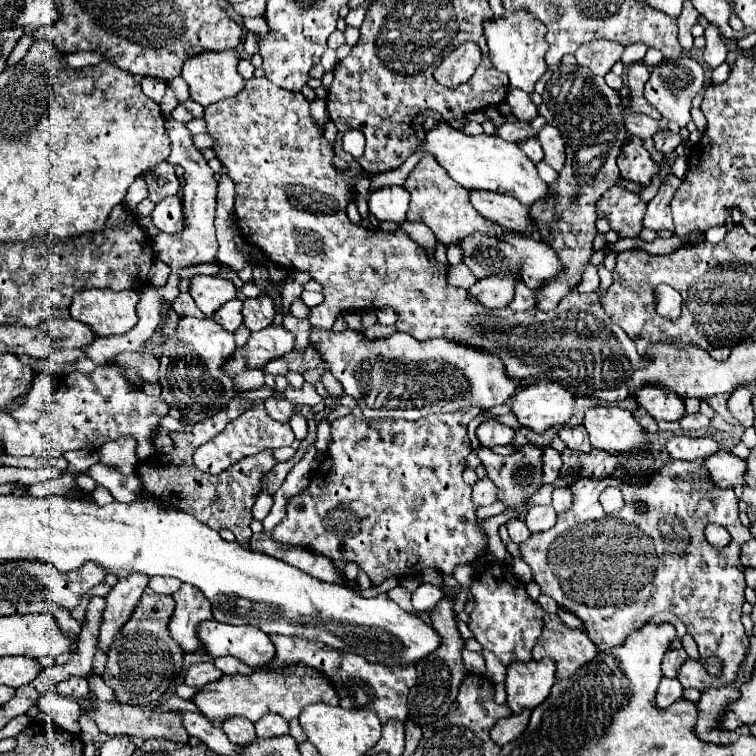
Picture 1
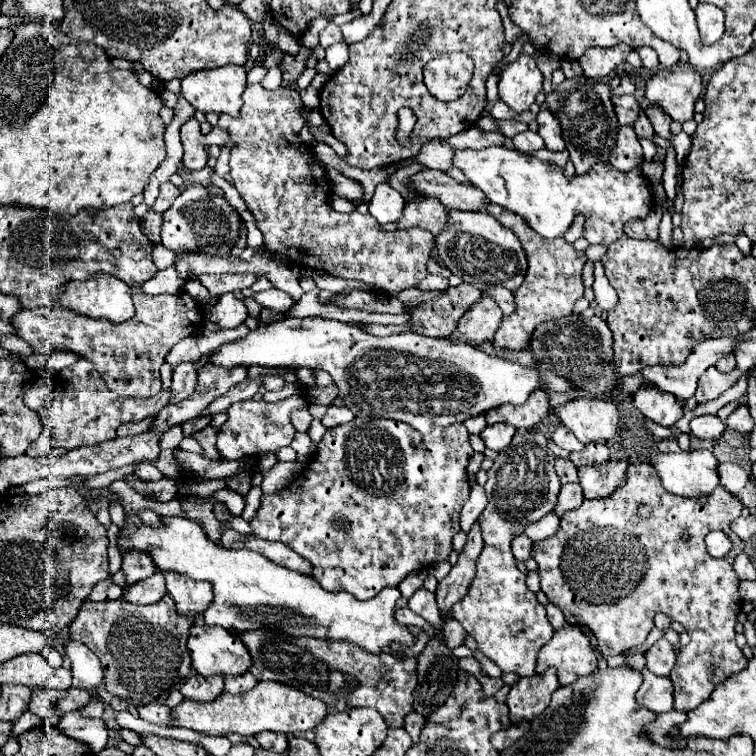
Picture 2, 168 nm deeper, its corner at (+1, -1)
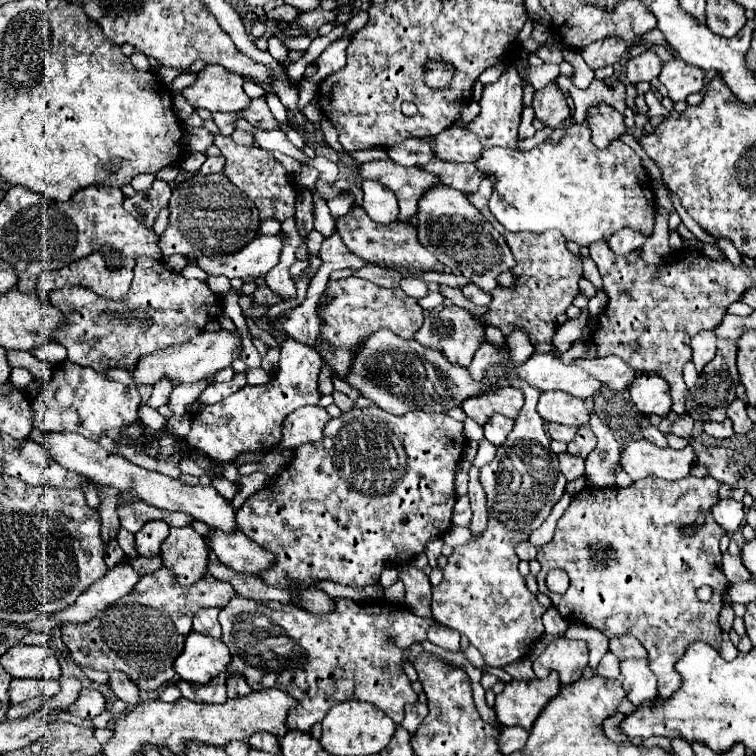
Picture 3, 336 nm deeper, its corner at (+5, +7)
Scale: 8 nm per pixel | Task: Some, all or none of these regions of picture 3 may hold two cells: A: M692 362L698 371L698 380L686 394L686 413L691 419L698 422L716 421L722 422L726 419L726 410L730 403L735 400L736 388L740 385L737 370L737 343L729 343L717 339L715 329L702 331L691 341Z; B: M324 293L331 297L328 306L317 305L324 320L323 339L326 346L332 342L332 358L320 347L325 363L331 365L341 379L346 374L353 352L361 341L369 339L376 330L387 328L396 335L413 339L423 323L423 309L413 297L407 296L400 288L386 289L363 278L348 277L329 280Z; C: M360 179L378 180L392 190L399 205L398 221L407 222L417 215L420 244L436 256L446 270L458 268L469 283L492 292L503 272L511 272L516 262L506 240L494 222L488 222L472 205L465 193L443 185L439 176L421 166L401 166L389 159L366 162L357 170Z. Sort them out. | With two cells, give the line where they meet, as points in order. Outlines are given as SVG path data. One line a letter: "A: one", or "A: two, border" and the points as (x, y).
A: two, border (717, 339), (714, 355), (699, 375)
B: one
C: two, border (442, 185), (434, 186), (418, 201), (417, 214)

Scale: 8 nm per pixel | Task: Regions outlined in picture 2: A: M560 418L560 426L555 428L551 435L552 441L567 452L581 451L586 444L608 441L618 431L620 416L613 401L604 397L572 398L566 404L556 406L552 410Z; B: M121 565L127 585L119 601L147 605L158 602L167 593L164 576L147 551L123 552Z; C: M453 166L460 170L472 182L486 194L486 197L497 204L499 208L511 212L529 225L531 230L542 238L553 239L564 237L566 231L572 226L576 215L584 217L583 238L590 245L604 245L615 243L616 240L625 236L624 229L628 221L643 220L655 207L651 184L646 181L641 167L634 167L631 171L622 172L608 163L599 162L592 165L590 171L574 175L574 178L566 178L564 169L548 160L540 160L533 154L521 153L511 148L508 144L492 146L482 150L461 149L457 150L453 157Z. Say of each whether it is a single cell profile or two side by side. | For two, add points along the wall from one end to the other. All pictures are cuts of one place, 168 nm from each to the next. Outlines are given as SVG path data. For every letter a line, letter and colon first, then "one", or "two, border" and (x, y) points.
A: two, border (560, 425), (564, 425), (585, 444)
B: two, border (157, 571), (147, 578), (140, 578), (133, 583), (127, 584)
C: one

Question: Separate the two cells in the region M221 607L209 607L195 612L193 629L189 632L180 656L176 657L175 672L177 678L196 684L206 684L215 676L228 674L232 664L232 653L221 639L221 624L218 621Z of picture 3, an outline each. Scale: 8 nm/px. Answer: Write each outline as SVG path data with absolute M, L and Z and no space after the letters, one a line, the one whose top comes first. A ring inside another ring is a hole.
M209 607L195 612L193 617L193 629L207 633L208 636L221 637L221 624L218 621L221 607Z
M192 629L184 643L180 656L176 657L177 678L196 684L206 684L215 676L228 674L232 653L221 637Z

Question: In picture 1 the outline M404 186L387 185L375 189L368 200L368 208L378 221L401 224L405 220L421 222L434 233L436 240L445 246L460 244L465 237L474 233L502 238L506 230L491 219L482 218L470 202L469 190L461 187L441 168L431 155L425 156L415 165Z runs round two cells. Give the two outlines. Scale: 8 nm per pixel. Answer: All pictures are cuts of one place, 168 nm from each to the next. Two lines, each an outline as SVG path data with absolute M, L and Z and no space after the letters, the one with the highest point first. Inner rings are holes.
M425 156L414 168L404 183L406 191L410 194L406 221L423 223L434 233L436 240L441 241L445 246L450 243L460 244L465 237L474 233L496 236L496 238L504 236L506 230L491 219L482 218L482 215L474 210L470 202L469 190L453 181L433 156Z
M387 185L375 189L368 200L368 208L378 221L401 224L406 220L410 203L409 191L405 186Z

